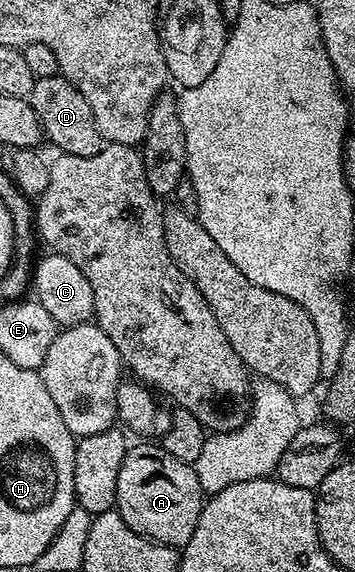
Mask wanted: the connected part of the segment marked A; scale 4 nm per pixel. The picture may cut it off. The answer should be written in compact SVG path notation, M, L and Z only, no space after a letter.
M142 441L139 447L131 446L124 457L124 465L120 465L120 477L116 477L116 510L118 515L135 531L153 543L162 543L166 547L181 549L192 537L202 512L204 494L200 481L196 477L193 466L184 461L176 461L172 453L168 453L154 441Z

